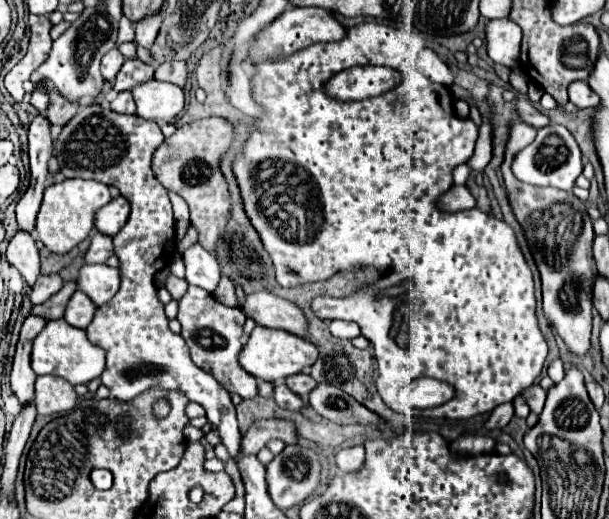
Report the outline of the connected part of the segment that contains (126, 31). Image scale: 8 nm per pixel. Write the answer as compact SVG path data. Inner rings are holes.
M124 17L124 19L120 19L120 35L118 35L116 47L125 42L134 42L134 39L135 29L132 27L130 20L126 17Z

